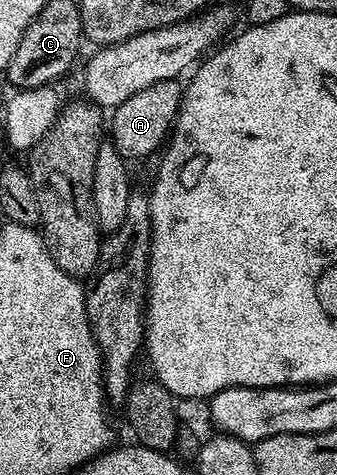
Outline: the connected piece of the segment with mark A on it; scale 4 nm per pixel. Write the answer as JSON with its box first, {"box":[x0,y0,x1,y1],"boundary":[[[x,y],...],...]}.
{"box":[108,78,183,158],"boundary":[[[178,78],[160,80],[160,84],[151,84],[149,88],[136,92],[136,96],[128,96],[124,104],[113,107],[114,119],[108,122],[108,138],[123,158],[146,158],[149,154],[157,155],[163,149],[174,125],[174,117],[178,114],[178,106],[182,103],[183,89]]]}

